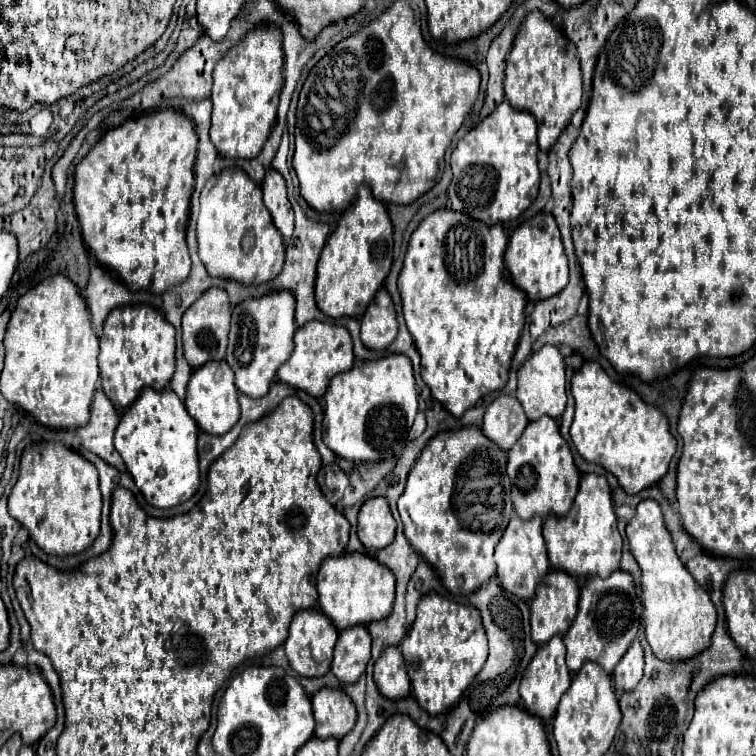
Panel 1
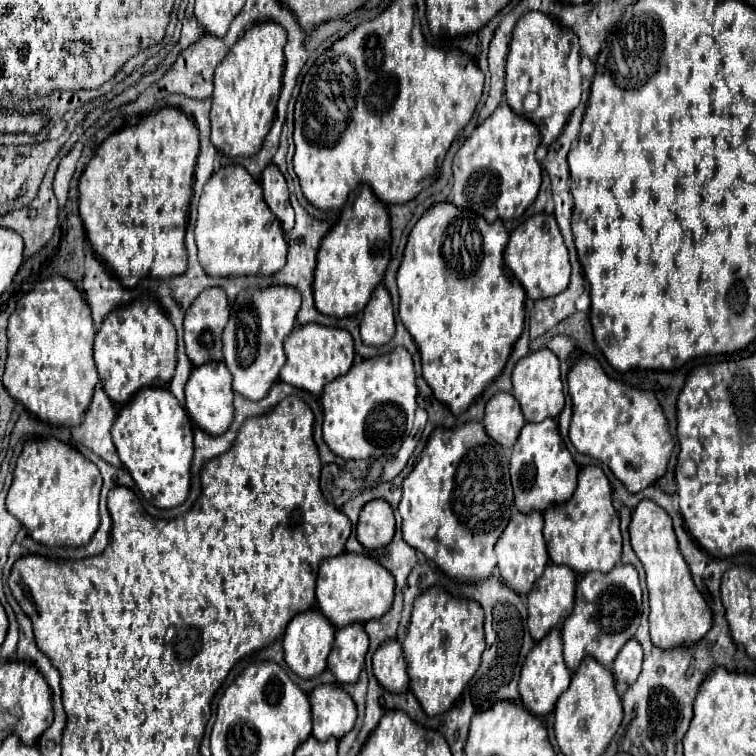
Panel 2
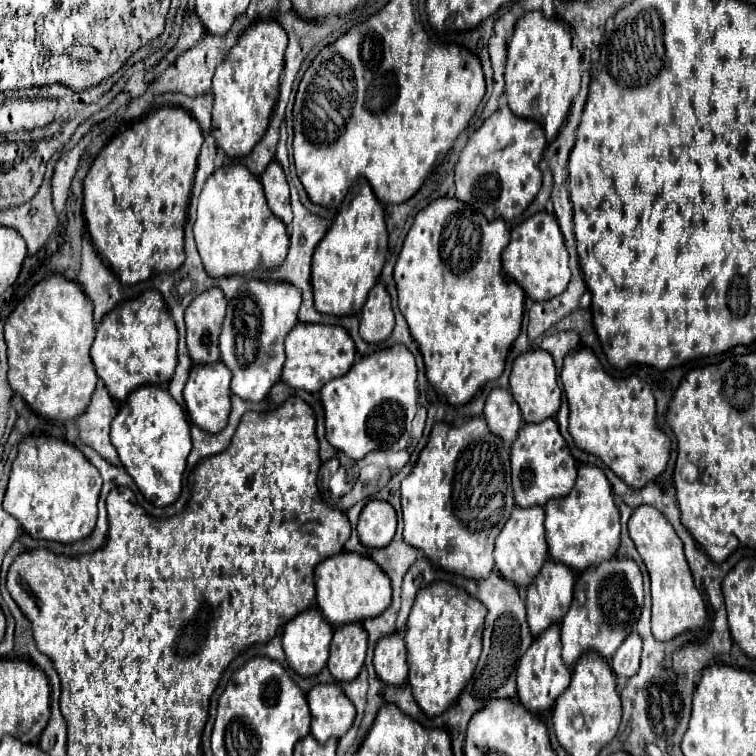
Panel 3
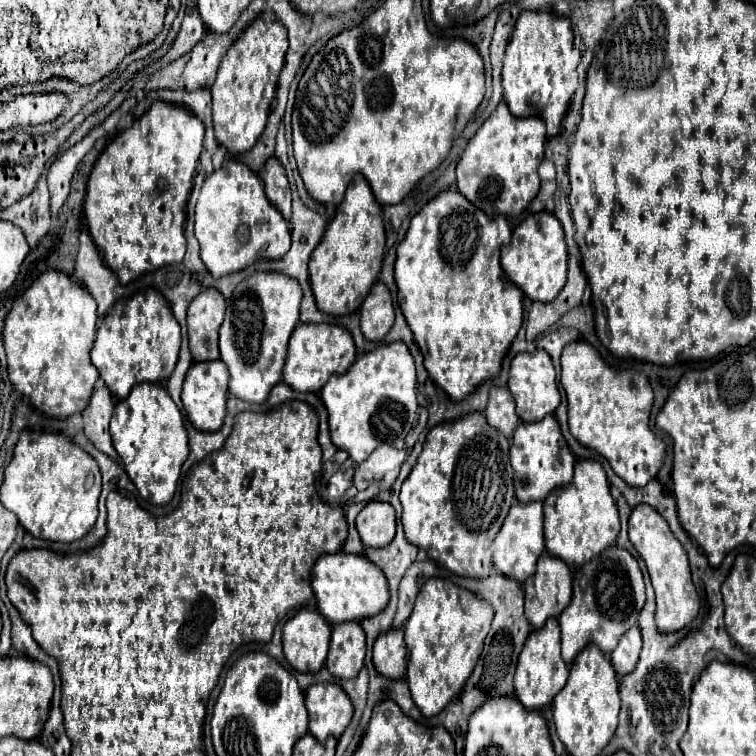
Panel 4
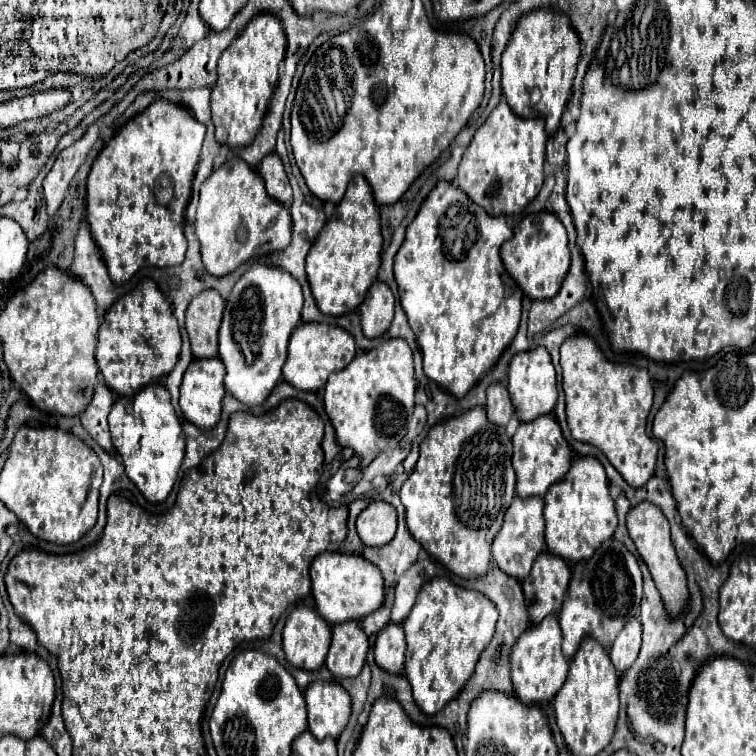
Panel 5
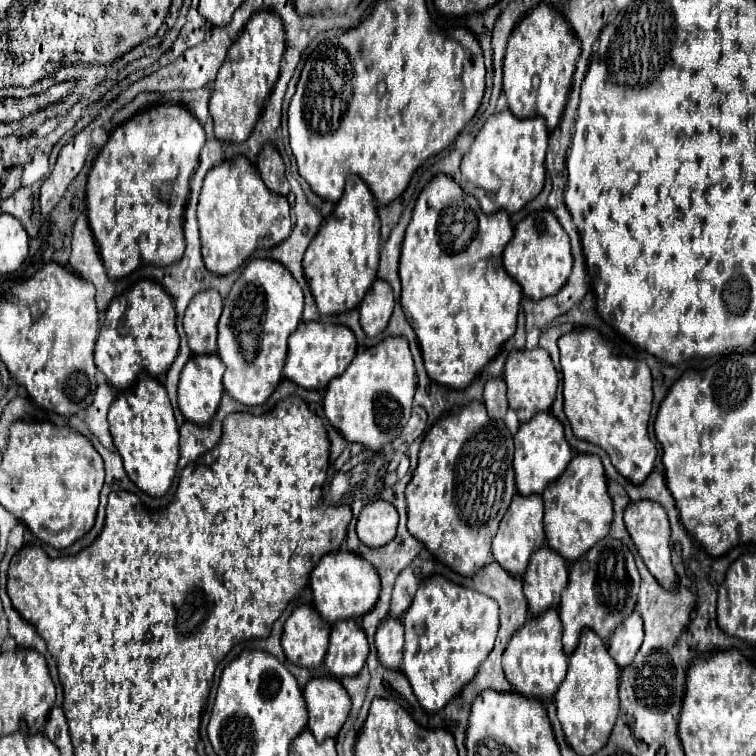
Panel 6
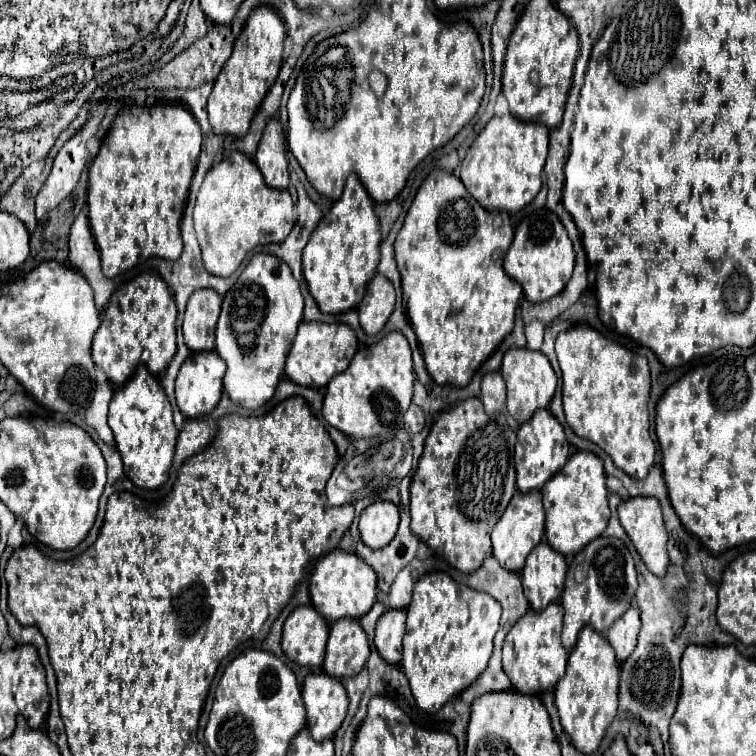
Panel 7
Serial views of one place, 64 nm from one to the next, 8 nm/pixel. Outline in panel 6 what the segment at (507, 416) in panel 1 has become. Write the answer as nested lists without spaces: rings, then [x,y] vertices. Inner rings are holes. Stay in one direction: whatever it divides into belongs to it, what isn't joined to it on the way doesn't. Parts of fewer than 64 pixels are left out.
[[[488,378],[484,386],[484,406],[488,410],[488,416],[504,418],[508,402],[506,402],[506,384],[502,378]]]

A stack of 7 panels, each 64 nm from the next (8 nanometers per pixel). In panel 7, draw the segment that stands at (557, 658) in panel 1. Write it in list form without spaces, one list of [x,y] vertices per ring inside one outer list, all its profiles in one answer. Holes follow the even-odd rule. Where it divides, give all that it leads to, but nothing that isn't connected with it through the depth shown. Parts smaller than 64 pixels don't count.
[[[556,602],[540,612],[528,610],[526,616],[522,616],[512,626],[512,630],[508,632],[504,640],[502,664],[504,664],[504,672],[508,674],[514,690],[524,692],[524,694],[552,690],[556,682],[564,676],[568,652],[560,642],[562,620],[564,620],[564,608],[560,608],[560,604]]]

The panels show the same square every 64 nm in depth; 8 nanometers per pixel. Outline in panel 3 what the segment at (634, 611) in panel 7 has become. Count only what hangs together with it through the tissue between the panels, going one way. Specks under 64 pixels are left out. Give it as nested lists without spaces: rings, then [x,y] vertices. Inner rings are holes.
[[[630,632],[628,638],[622,642],[622,646],[612,656],[612,670],[616,676],[630,678],[638,672],[640,666],[640,652],[642,652],[642,640],[636,632]]]

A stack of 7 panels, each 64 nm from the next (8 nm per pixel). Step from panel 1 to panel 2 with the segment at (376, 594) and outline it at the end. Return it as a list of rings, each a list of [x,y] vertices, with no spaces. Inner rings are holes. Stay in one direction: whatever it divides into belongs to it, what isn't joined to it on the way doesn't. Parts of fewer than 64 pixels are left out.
[[[342,552],[340,556],[326,558],[318,568],[316,580],[318,608],[336,628],[384,616],[384,612],[388,612],[388,608],[392,606],[392,598],[394,598],[392,574],[370,556]]]

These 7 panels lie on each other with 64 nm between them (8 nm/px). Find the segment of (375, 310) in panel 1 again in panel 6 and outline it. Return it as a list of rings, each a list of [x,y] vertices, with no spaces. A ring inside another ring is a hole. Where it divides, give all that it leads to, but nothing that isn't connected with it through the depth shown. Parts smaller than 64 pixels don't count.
[[[374,280],[370,290],[366,292],[362,304],[360,304],[360,326],[366,332],[366,336],[378,336],[394,310],[394,294],[386,280]]]

